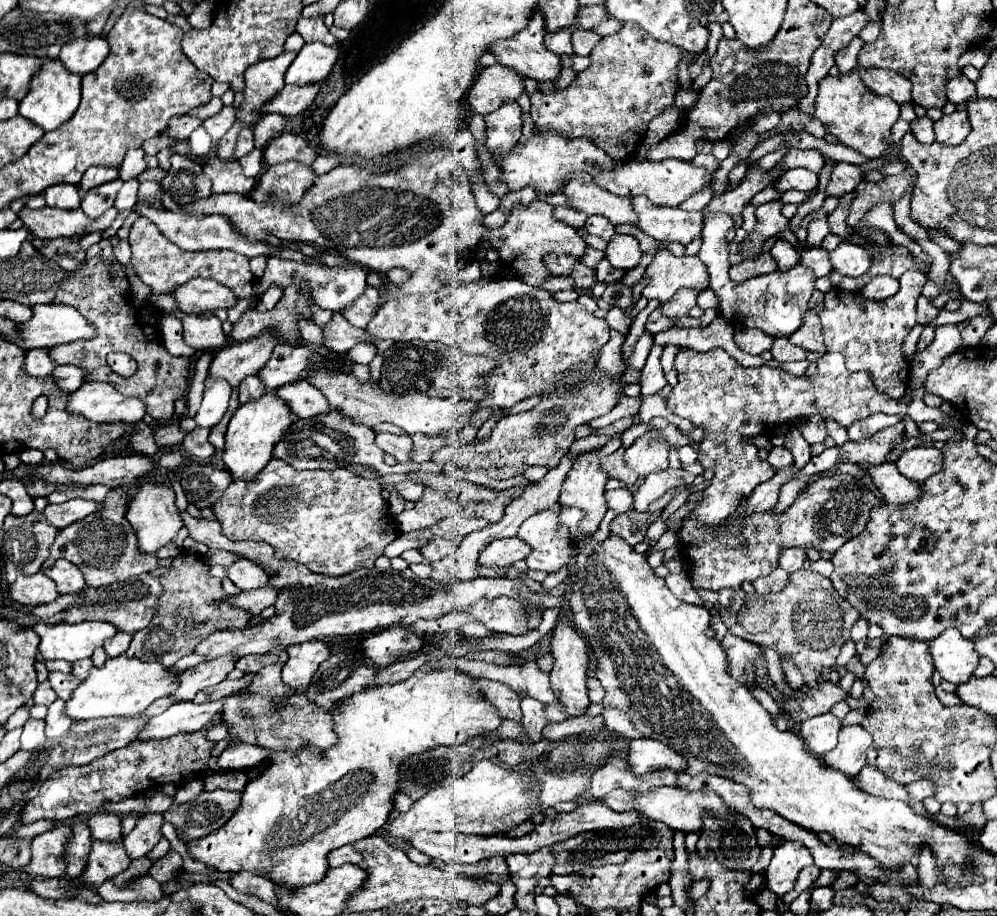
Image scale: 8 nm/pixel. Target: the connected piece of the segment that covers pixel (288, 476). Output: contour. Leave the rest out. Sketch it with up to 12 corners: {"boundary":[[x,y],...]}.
{"boundary":[[277,458],[213,506],[231,540],[343,576],[399,530],[381,484]]}

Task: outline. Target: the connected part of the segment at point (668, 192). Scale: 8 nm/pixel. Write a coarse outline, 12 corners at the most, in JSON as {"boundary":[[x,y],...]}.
{"boundary":[[685,160],[627,162],[597,174],[611,194],[679,206],[713,186],[715,170]]}

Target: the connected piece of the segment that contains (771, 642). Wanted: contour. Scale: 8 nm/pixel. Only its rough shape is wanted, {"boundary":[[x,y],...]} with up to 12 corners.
{"boundary":[[831,580],[719,592],[731,634],[791,658],[809,688],[859,612]]}

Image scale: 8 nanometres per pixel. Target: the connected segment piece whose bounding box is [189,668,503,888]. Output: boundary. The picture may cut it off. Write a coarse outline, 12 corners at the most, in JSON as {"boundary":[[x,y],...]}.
{"boundary":[[459,670],[331,710],[191,858],[291,888],[375,834],[401,764],[503,718]]}

